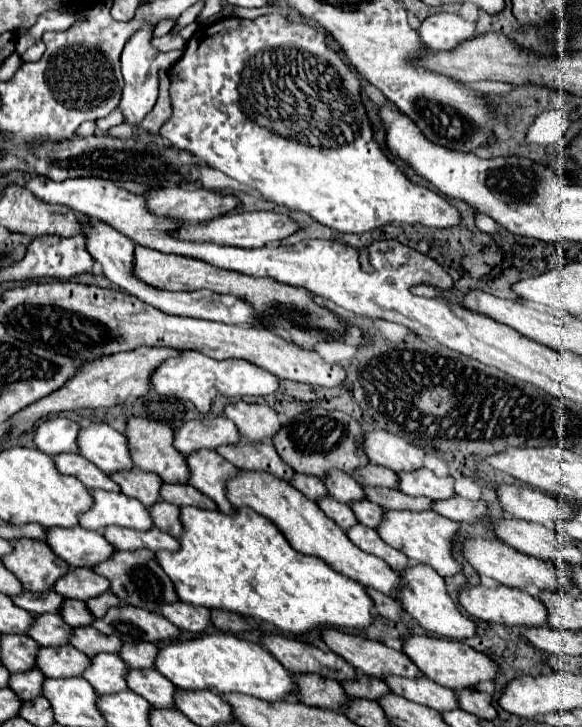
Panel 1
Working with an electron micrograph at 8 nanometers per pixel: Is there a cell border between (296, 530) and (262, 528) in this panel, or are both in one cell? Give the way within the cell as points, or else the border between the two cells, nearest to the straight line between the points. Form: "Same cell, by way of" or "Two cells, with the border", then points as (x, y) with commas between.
Two cells, with the border (235, 509), (242, 506), (253, 509), (255, 513), (259, 513), (259, 515), (272, 521), (299, 553), (319, 557), (319, 559), (323, 560)

